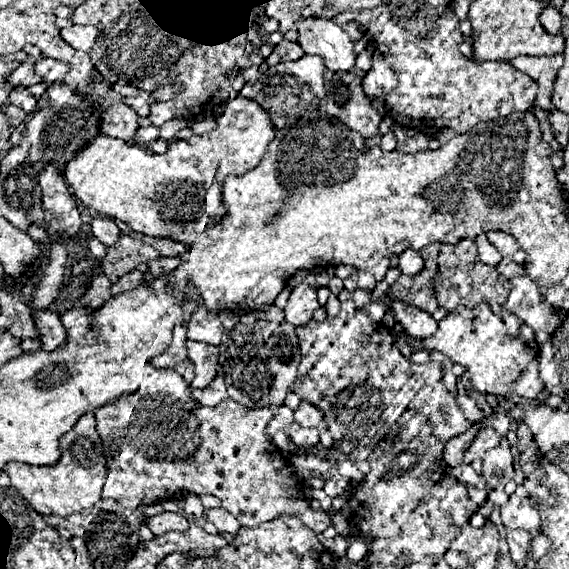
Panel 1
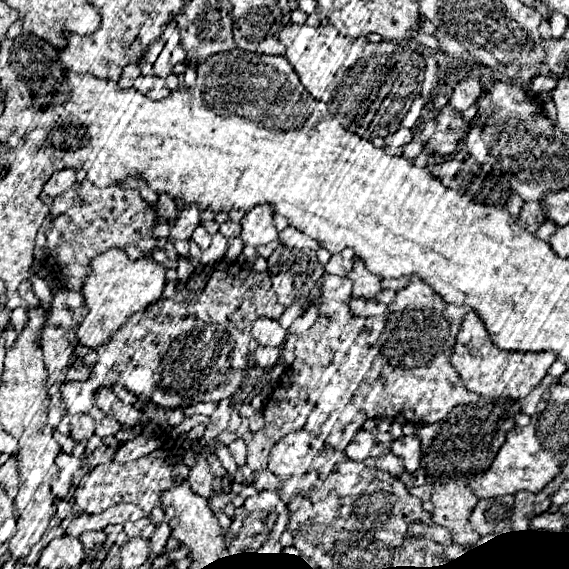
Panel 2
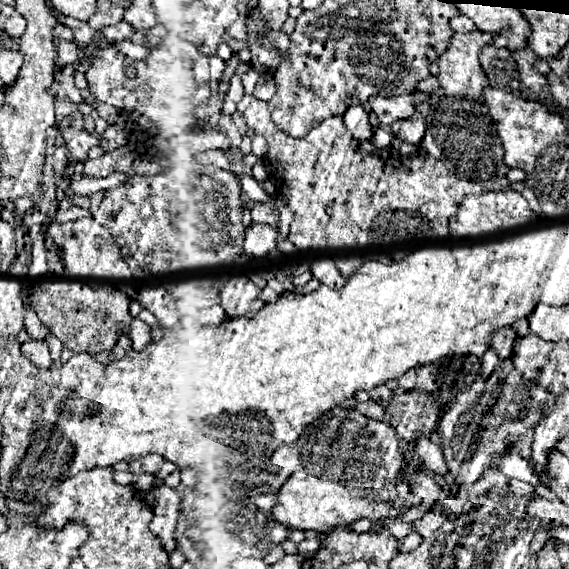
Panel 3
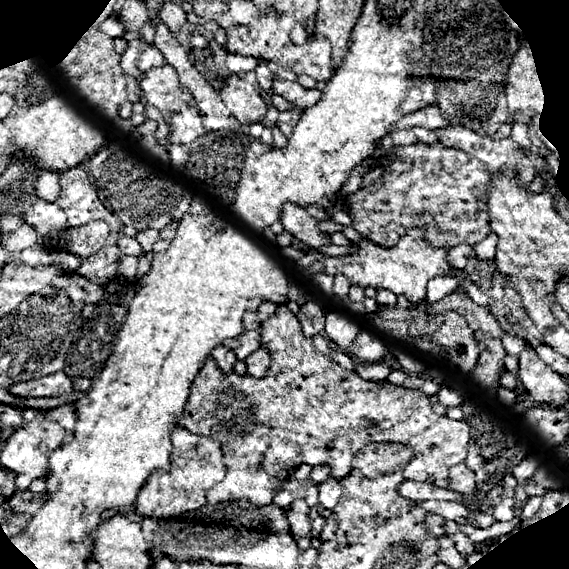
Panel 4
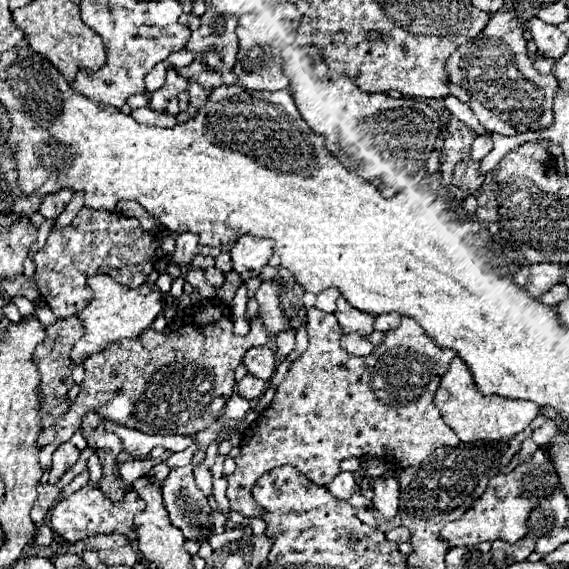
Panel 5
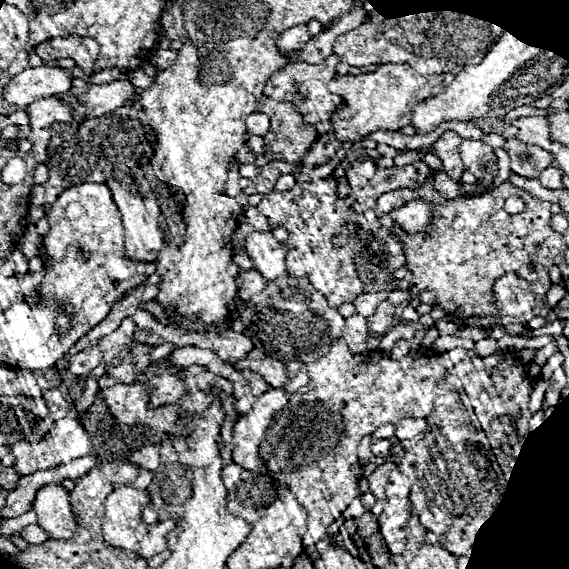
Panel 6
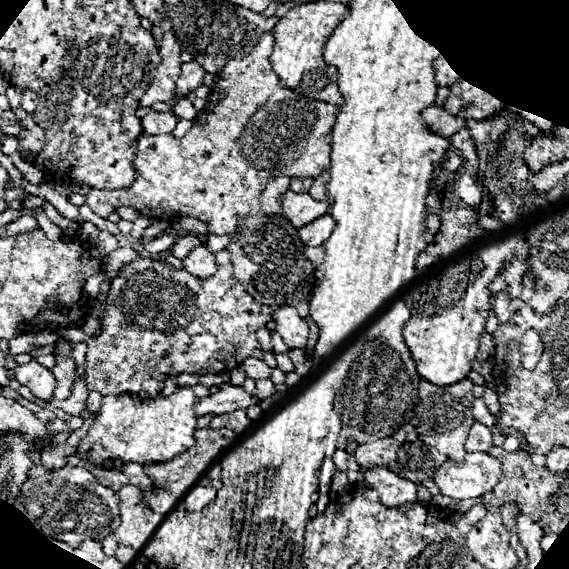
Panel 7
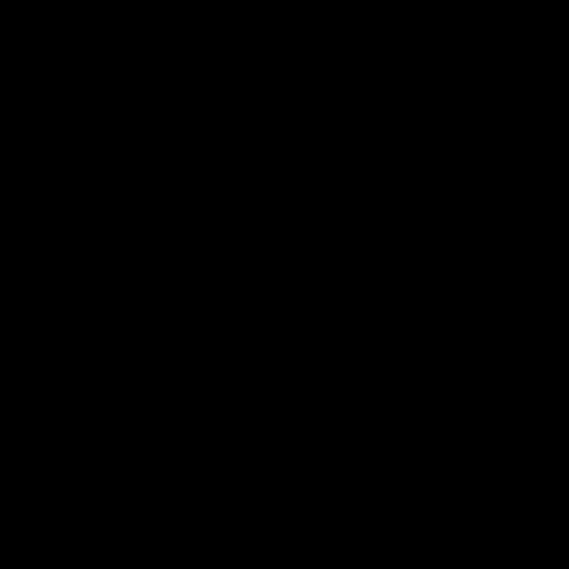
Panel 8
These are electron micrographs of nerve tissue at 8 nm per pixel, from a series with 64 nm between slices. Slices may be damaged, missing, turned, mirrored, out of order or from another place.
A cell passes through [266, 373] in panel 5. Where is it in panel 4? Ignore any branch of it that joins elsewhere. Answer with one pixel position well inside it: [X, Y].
[340, 326]

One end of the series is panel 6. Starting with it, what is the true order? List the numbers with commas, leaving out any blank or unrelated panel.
6, 1, 7, 3, 2, 5, 4

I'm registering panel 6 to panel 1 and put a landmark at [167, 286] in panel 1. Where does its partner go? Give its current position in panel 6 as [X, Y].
[158, 338]

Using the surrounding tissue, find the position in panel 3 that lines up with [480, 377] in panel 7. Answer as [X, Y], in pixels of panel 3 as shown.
[304, 543]

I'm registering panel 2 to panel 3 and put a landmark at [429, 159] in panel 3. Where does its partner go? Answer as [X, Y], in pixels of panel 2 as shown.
[429, 422]

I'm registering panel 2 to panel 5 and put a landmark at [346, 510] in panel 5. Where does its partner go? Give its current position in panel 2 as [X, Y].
[368, 470]

